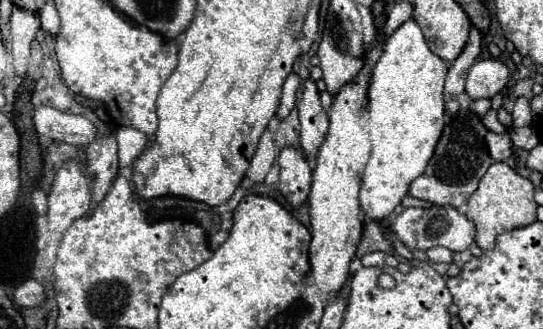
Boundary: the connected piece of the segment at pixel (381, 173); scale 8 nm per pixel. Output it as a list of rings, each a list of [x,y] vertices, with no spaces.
[[[408,19],[406,23],[402,23],[402,25],[400,25],[400,27],[398,27],[398,29],[396,29],[396,31],[384,41],[384,45],[382,45],[382,55],[380,55],[380,59],[376,61],[376,65],[374,65],[374,69],[372,69],[372,75],[370,75],[370,85],[368,85],[368,105],[364,105],[364,113],[362,113],[362,117],[360,117],[360,125],[362,125],[362,133],[360,133],[360,135],[362,135],[364,139],[368,139],[370,147],[372,147],[372,151],[371,149],[370,151],[366,151],[370,152],[370,161],[368,161],[366,169],[362,171],[362,185],[360,187],[360,207],[362,207],[362,211],[364,211],[370,219],[374,219],[374,221],[386,221],[386,219],[392,215],[392,211],[402,203],[402,199],[408,195],[408,187],[410,187],[410,183],[412,183],[416,177],[420,177],[420,175],[424,173],[424,169],[426,169],[430,157],[434,155],[436,145],[444,129],[444,95],[442,95],[442,91],[444,91],[444,79],[446,79],[446,73],[448,73],[448,65],[446,65],[446,61],[442,61],[438,55],[434,55],[434,53],[428,49],[426,39],[424,39],[420,27],[416,25],[414,19]]]

